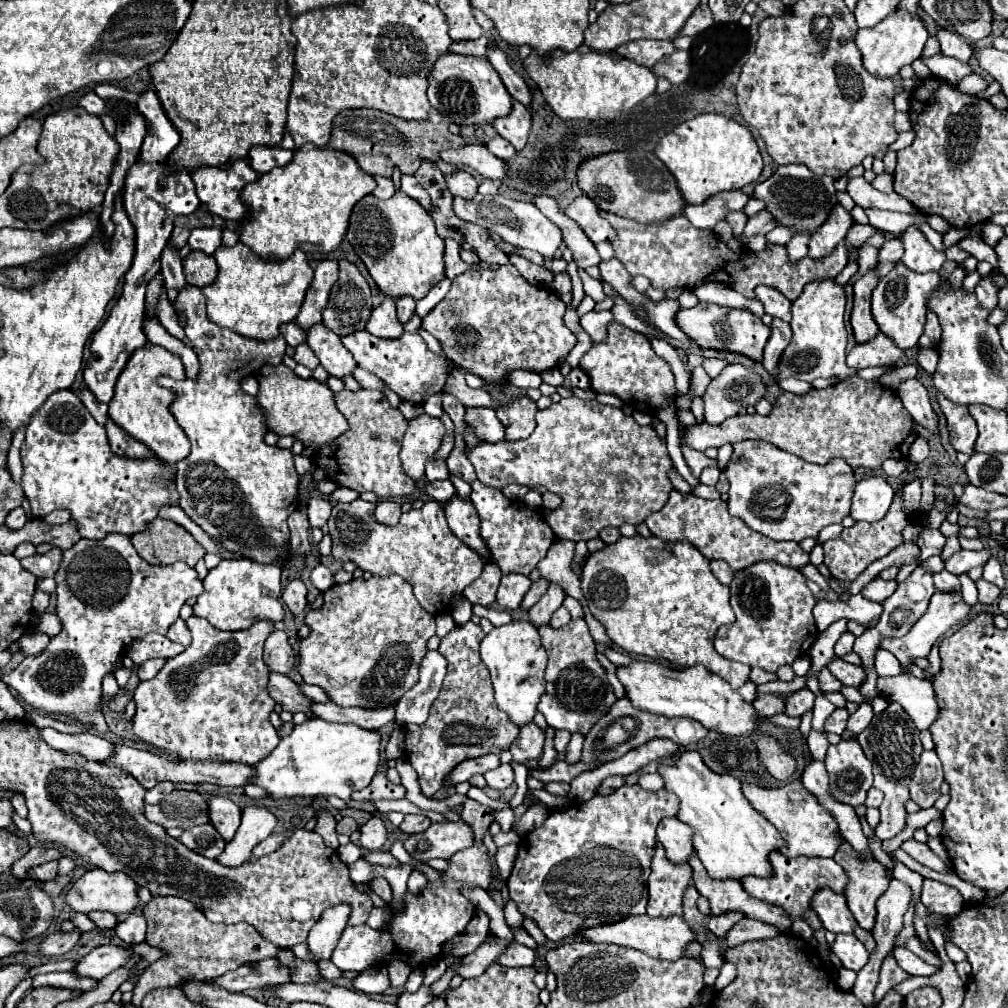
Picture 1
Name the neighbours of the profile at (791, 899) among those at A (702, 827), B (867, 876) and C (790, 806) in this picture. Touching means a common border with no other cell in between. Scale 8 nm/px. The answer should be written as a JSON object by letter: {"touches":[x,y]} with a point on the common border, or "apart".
{"A":{"touches":[771,866]},"B":{"touches":[844,871]},"C":{"touches":[805,856]}}

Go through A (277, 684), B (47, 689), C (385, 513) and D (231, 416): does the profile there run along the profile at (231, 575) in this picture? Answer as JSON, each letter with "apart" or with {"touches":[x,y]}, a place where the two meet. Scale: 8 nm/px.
{"A":"apart","B":{"touches":[202,589]},"C":"apart","D":{"touches":[261,562]}}

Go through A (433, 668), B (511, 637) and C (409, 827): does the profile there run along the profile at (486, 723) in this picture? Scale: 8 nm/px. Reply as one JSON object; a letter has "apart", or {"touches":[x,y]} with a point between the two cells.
{"A":{"touches":[437,693]},"B":{"touches":[492,684]},"C":"apart"}

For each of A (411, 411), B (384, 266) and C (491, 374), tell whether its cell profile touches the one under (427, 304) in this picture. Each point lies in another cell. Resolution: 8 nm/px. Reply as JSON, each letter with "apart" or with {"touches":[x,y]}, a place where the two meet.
{"A":"apart","B":{"touches":[431,288]},"C":{"touches":[439,301]}}

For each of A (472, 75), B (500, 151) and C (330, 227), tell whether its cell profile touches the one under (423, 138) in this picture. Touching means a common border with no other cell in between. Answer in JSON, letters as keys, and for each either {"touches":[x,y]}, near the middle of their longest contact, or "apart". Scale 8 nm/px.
{"A":{"touches":[442,114]},"B":"apart","C":{"touches":[352,159]}}

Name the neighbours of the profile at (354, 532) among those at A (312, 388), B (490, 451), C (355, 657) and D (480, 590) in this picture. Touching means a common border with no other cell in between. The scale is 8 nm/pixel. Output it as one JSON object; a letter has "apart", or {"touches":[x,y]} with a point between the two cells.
{"A":"apart","B":"apart","C":{"touches":[412,590]},"D":{"touches":[474,580]}}

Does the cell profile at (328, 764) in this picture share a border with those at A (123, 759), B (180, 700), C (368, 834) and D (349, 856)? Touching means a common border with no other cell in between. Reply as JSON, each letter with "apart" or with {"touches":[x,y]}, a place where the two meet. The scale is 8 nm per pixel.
{"A":{"touches":[253,773]},"B":{"touches":[268,752]},"C":"apart","D":"apart"}

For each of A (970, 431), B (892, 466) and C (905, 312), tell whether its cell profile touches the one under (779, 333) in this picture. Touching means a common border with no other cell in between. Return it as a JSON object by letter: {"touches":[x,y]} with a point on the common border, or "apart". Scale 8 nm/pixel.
{"A":"apart","B":"apart","C":"apart"}

